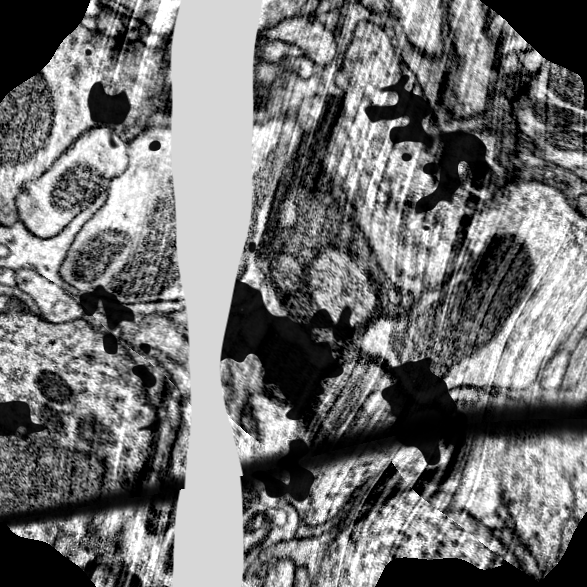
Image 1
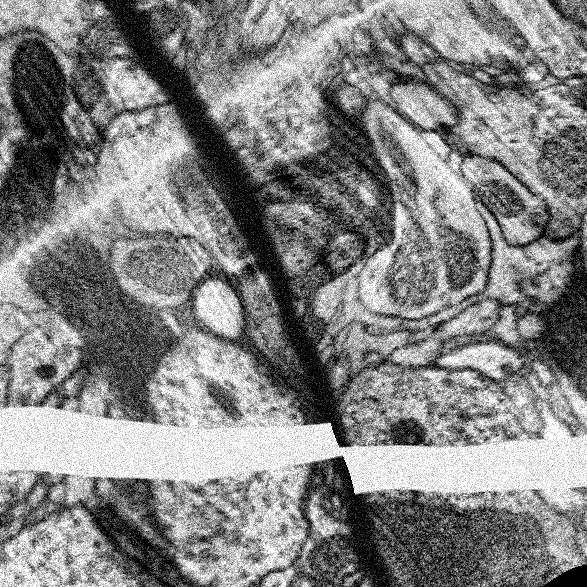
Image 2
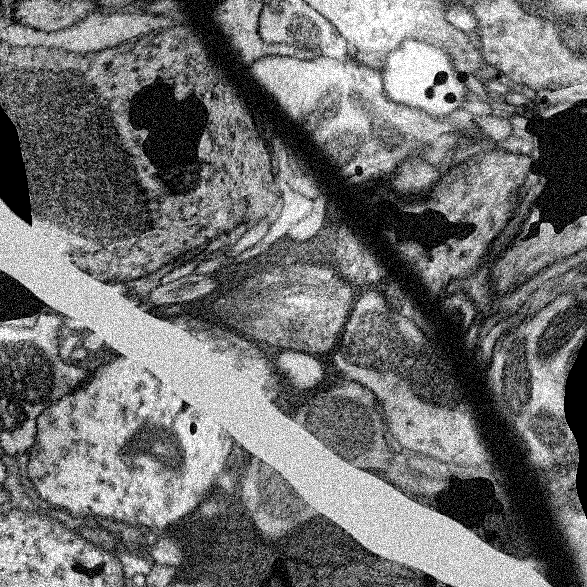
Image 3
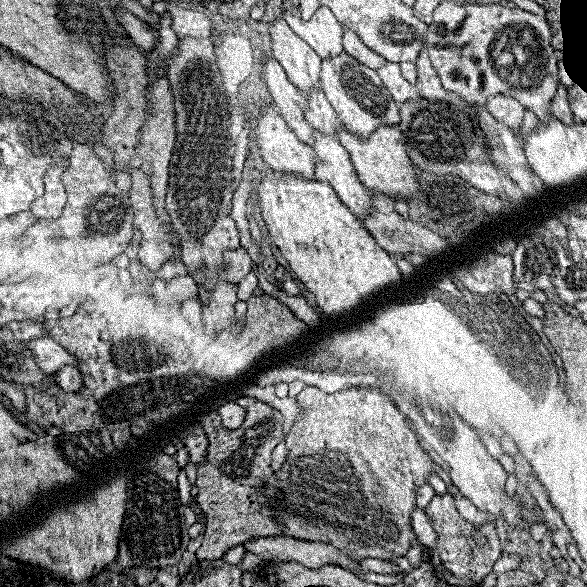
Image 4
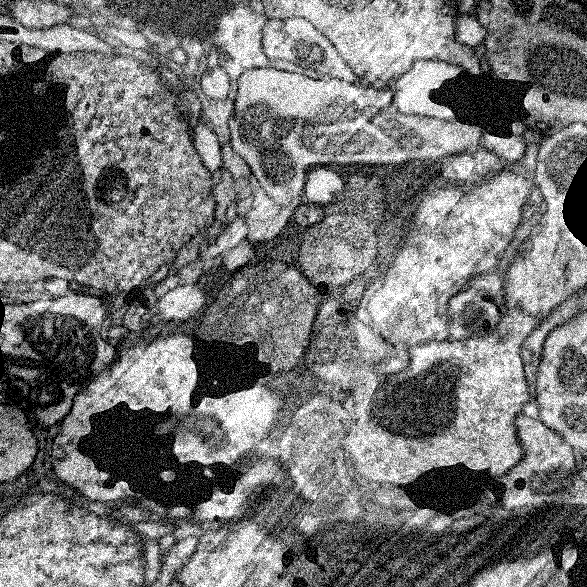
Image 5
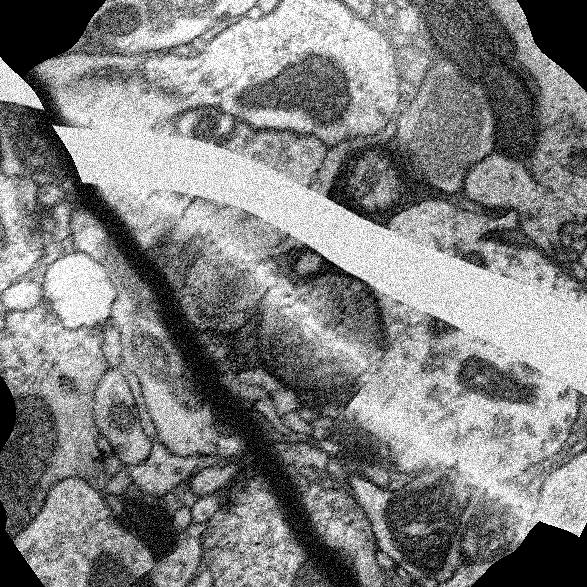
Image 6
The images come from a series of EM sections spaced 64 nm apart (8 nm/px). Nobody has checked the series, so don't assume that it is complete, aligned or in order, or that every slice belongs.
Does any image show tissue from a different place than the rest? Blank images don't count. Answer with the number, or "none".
4

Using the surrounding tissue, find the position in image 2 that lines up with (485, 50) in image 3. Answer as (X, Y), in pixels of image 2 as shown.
(444, 55)

